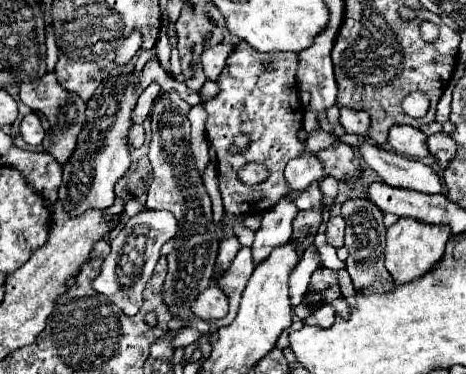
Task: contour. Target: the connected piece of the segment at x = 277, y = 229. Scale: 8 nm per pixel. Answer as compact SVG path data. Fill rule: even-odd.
M285 197L273 209L263 213L263 225L255 233L255 241L251 247L255 265L263 263L275 247L283 247L289 243L291 233L293 233L291 223L293 223L293 217L297 215L297 211L299 209Z

